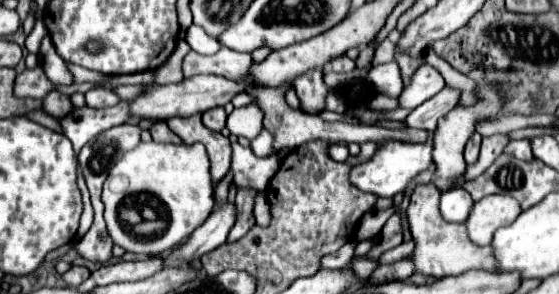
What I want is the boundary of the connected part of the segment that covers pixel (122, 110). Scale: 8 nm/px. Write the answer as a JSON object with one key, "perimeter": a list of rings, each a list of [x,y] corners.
{"perimeter":[[[119,101],[115,107],[105,107],[105,109],[91,109],[91,107],[75,109],[65,119],[59,119],[59,123],[63,127],[63,133],[71,139],[77,156],[81,147],[89,139],[97,137],[101,131],[105,131],[109,127],[125,123],[129,117],[131,117],[129,103]]]}

